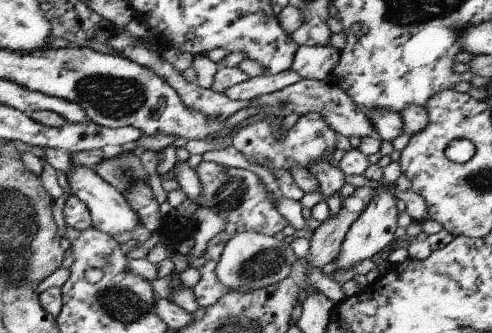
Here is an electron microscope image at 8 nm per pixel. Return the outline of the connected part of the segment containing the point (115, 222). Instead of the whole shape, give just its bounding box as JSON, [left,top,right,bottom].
[65,164,139,236]

